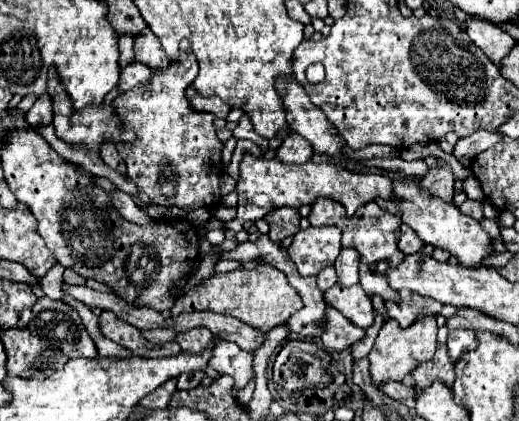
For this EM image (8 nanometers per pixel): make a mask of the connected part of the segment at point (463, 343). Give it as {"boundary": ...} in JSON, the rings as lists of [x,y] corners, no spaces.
{"boundary":[[[455,329],[449,333],[447,347],[449,347],[449,355],[453,359],[457,359],[465,349],[475,349],[475,345],[477,345],[477,339],[475,339],[473,331],[469,331],[469,329]]]}

